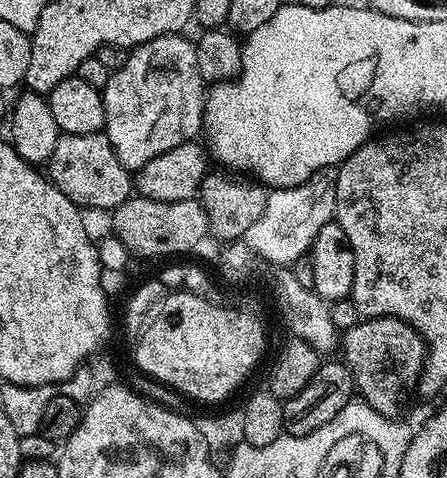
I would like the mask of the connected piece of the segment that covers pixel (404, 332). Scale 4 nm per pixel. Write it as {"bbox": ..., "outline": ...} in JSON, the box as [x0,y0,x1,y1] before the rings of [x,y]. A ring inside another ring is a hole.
{"bbox":[341,317,427,418],"outline":[[[369,317],[346,329],[341,337],[342,360],[351,370],[358,396],[382,417],[402,418],[403,408],[416,396],[427,347],[423,336],[396,317]]]}

